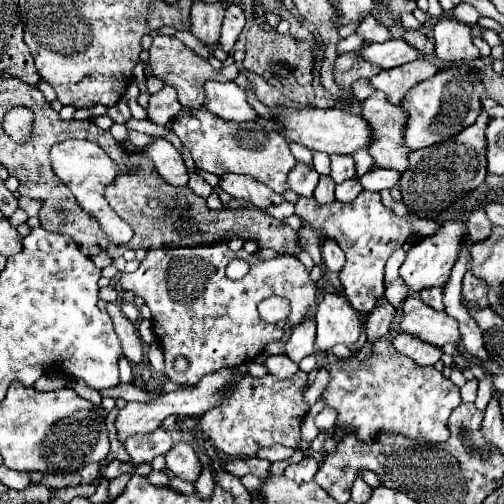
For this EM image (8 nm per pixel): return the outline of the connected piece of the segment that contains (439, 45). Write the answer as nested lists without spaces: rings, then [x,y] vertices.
[[[451,16],[439,18],[433,28],[435,56],[447,64],[465,64],[479,58],[477,46],[471,42],[471,28]]]

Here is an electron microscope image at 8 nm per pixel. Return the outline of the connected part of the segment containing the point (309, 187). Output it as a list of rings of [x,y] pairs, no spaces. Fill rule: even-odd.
[[[297,162],[295,168],[289,172],[287,182],[289,182],[289,188],[299,196],[313,196],[313,190],[319,182],[319,174],[313,166],[303,166],[303,162]]]

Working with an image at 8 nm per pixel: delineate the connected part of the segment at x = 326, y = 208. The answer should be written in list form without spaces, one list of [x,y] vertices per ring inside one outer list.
[[[363,190],[353,202],[337,202],[331,204],[317,204],[313,206],[313,198],[299,198],[295,204],[297,216],[311,228],[315,228],[323,236],[331,236],[339,242],[341,250],[345,253],[345,266],[339,272],[339,280],[345,288],[345,294],[351,302],[351,306],[357,312],[369,314],[373,306],[377,306],[379,300],[385,300],[385,282],[383,282],[383,268],[387,258],[393,250],[401,248],[409,236],[433,234],[439,224],[417,218],[415,214],[397,216],[391,208],[383,206],[379,192],[367,192]]]

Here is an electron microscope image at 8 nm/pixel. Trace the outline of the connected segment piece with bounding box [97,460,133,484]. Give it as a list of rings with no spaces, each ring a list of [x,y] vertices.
[[[113,460],[111,464],[107,464],[107,468],[103,470],[103,474],[101,474],[101,478],[97,480],[97,484],[105,478],[105,480],[113,480],[113,478],[117,478],[117,476],[121,476],[121,474],[127,474],[127,472],[131,472],[133,470],[133,466],[131,464],[127,464],[127,462],[119,462],[119,460]]]

